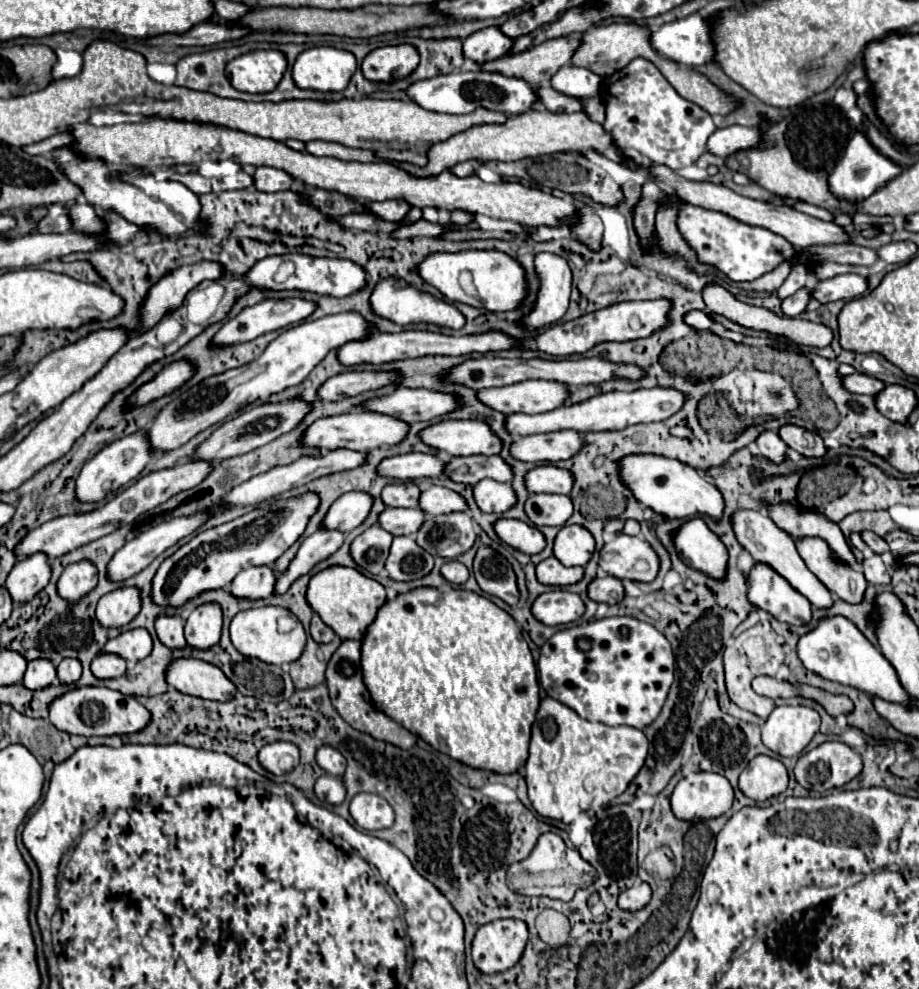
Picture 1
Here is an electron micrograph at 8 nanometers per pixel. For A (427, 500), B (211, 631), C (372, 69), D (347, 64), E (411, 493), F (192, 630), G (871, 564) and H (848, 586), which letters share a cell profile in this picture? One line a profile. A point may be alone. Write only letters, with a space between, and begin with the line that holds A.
A
B F
C
D
E
G
H

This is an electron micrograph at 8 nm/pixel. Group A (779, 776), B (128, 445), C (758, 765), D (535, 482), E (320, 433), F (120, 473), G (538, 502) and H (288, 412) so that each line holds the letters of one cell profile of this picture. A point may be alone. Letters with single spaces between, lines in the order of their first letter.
A C
B F
D
E
G
H

